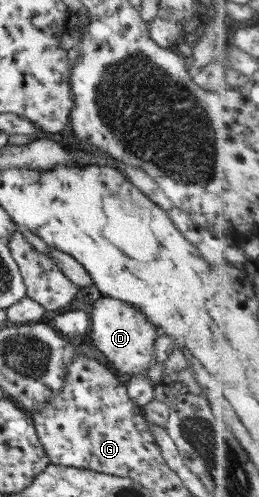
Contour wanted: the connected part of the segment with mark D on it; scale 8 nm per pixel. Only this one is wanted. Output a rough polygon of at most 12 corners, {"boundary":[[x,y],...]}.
{"boundary":[[92,303],[89,342],[122,378],[156,364],[159,332],[130,304]]}

